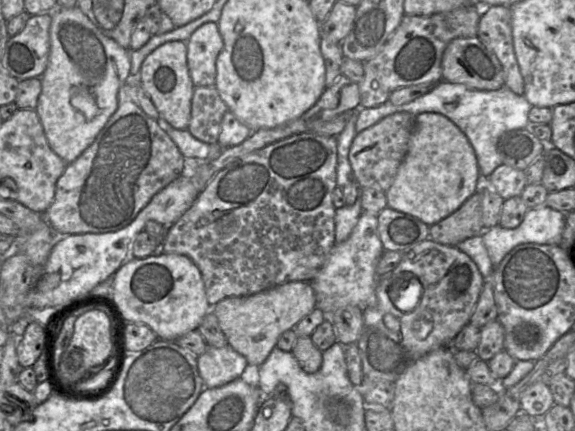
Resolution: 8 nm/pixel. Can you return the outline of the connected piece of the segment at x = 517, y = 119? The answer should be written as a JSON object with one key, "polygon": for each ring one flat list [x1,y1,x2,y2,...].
{"polygon":[[438,82,431,91,412,102,396,106,396,112,407,112,417,116,423,112,439,113,449,118,466,135,475,151,480,174,488,178,503,164,497,144,508,131,530,128,529,113,532,105,523,96,515,94,508,87,497,90,476,90,464,84]]}

